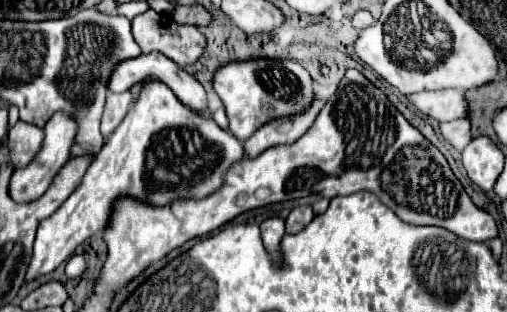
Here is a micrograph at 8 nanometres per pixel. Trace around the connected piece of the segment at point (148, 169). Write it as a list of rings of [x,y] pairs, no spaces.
[[[147,77],[137,101],[89,165],[81,185],[57,213],[39,225],[25,281],[55,271],[77,245],[103,231],[109,221],[111,203],[119,195],[139,197],[153,205],[167,205],[177,197],[199,199],[219,189],[223,173],[241,157],[243,145],[229,131],[223,131],[213,119],[191,113],[163,81]]]

